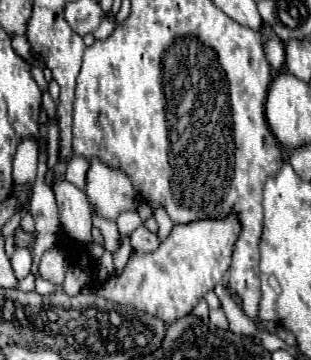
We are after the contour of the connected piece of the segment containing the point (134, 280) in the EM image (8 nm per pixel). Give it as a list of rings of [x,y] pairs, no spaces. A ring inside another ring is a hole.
[[[237,213],[209,221],[175,225],[171,235],[159,245],[157,251],[149,255],[131,255],[121,277],[113,275],[103,285],[87,287],[83,291],[101,291],[105,299],[113,299],[115,303],[131,305],[149,315],[157,315],[169,325],[175,319],[189,315],[197,301],[223,281],[239,235],[241,221]]]

